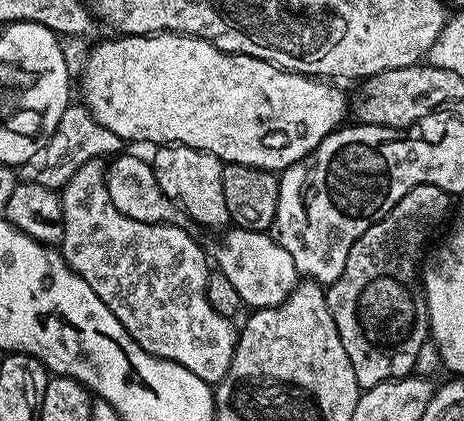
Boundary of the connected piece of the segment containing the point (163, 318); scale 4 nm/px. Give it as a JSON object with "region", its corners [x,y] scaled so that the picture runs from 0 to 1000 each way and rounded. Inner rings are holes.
{"region":[[[216,378],[196,382],[159,406],[129,458],[138,556],[125,589],[138,603],[138,622],[170,658],[185,663],[185,672],[194,672],[203,701],[211,701],[211,710],[220,710],[220,720],[246,739],[254,767],[272,777],[276,793],[319,841],[366,853],[401,872],[401,881],[418,881],[427,900],[453,917],[472,914],[500,860],[513,781],[500,774],[502,765],[494,755],[470,748],[444,710],[450,613],[448,620],[440,613],[429,577],[401,546],[386,544],[386,532],[297,530],[297,520],[263,511],[263,501],[254,501],[237,473],[237,454],[224,432],[226,418],[226,385]]]}

